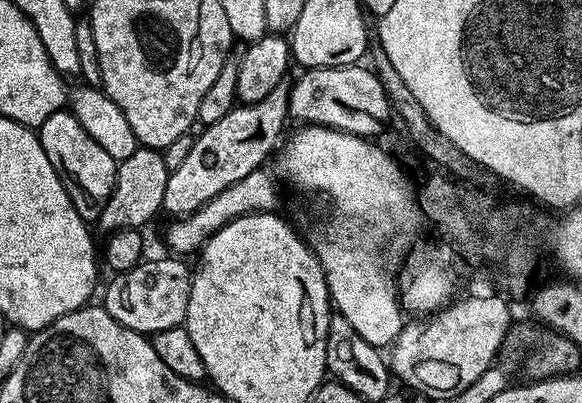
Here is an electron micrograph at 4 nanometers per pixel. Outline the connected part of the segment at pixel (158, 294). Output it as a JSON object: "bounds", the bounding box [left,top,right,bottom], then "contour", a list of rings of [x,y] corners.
{"bounds":[102,258,193,338],"contour":[[[151,258],[145,259],[140,261],[138,264],[135,265],[131,270],[115,273],[110,279],[112,279],[104,294],[104,300],[102,300],[102,306],[107,310],[112,318],[115,321],[119,322],[120,325],[126,326],[128,329],[132,329],[135,332],[142,333],[143,336],[147,336],[149,338],[153,336],[157,336],[159,332],[162,330],[170,330],[171,328],[178,328],[183,325],[184,319],[186,318],[186,306],[190,302],[190,286],[192,285],[192,274],[193,269],[191,267],[188,268],[186,265],[183,264],[183,259],[180,258],[172,258],[176,260],[151,260]]]}

